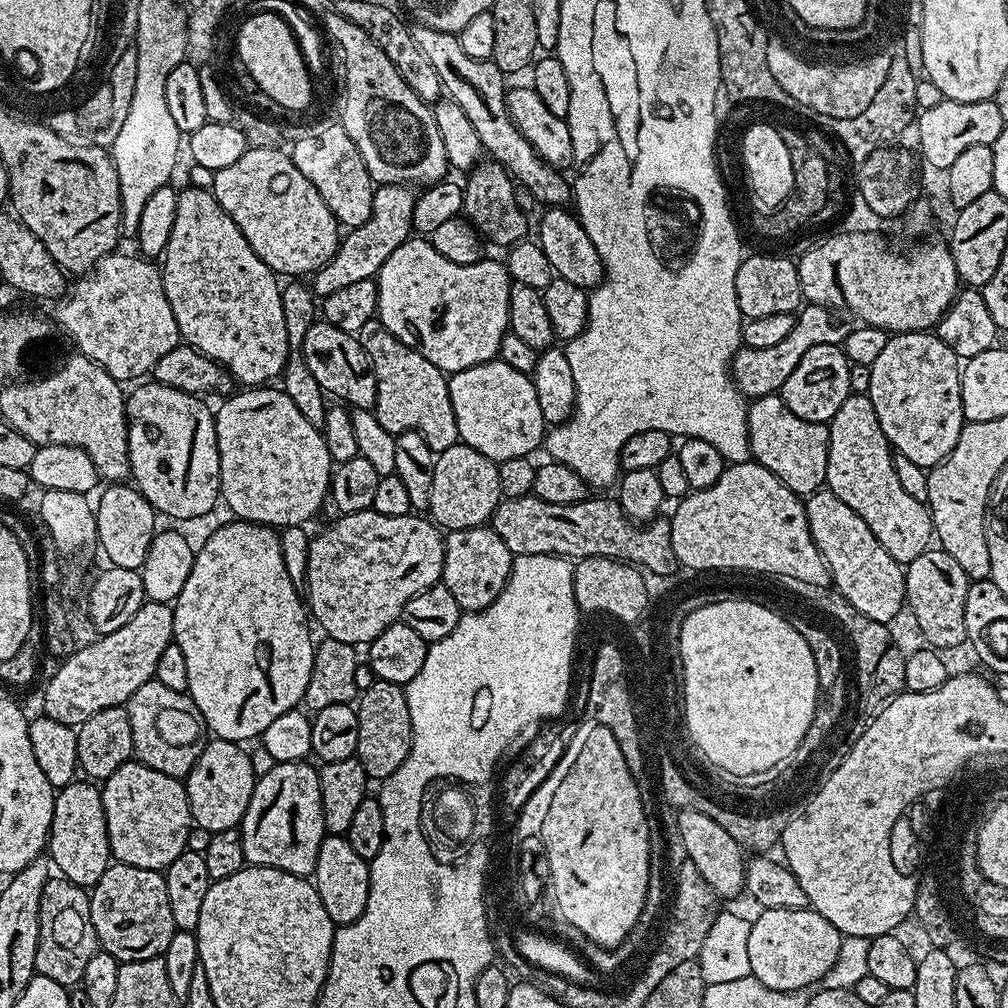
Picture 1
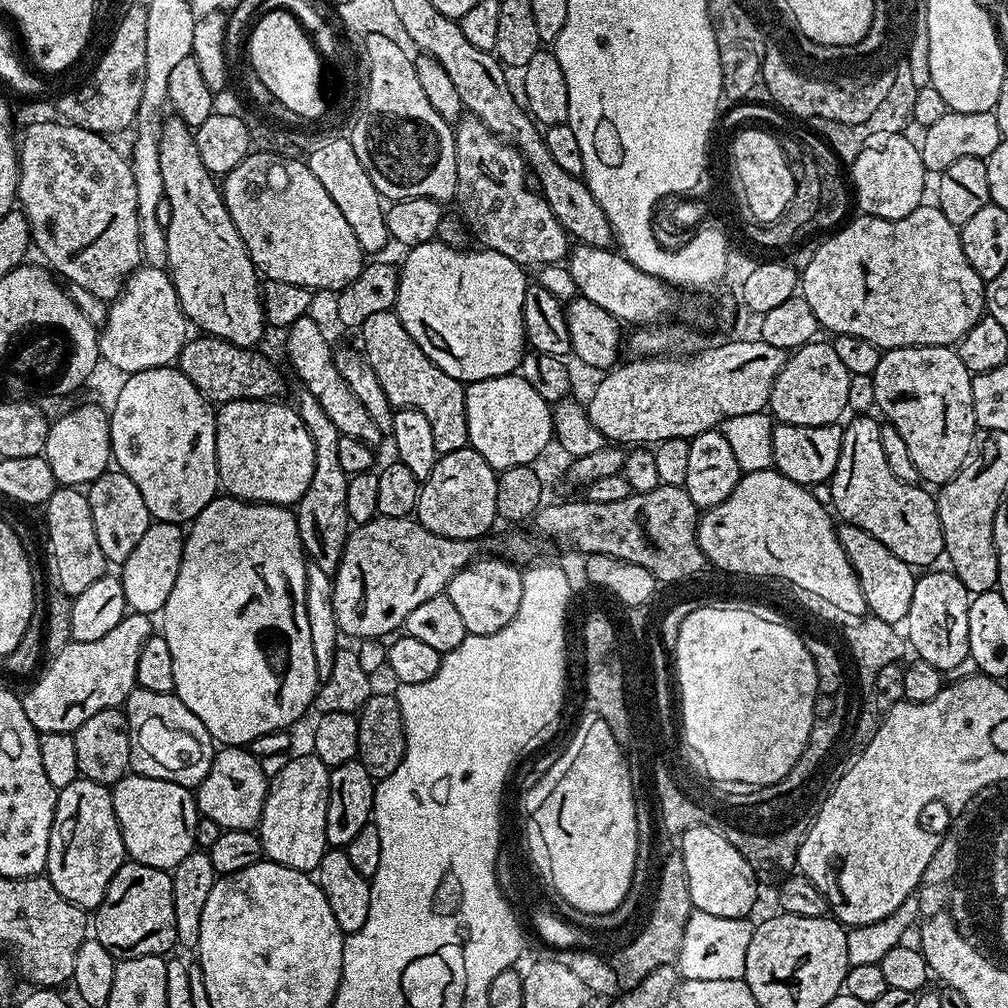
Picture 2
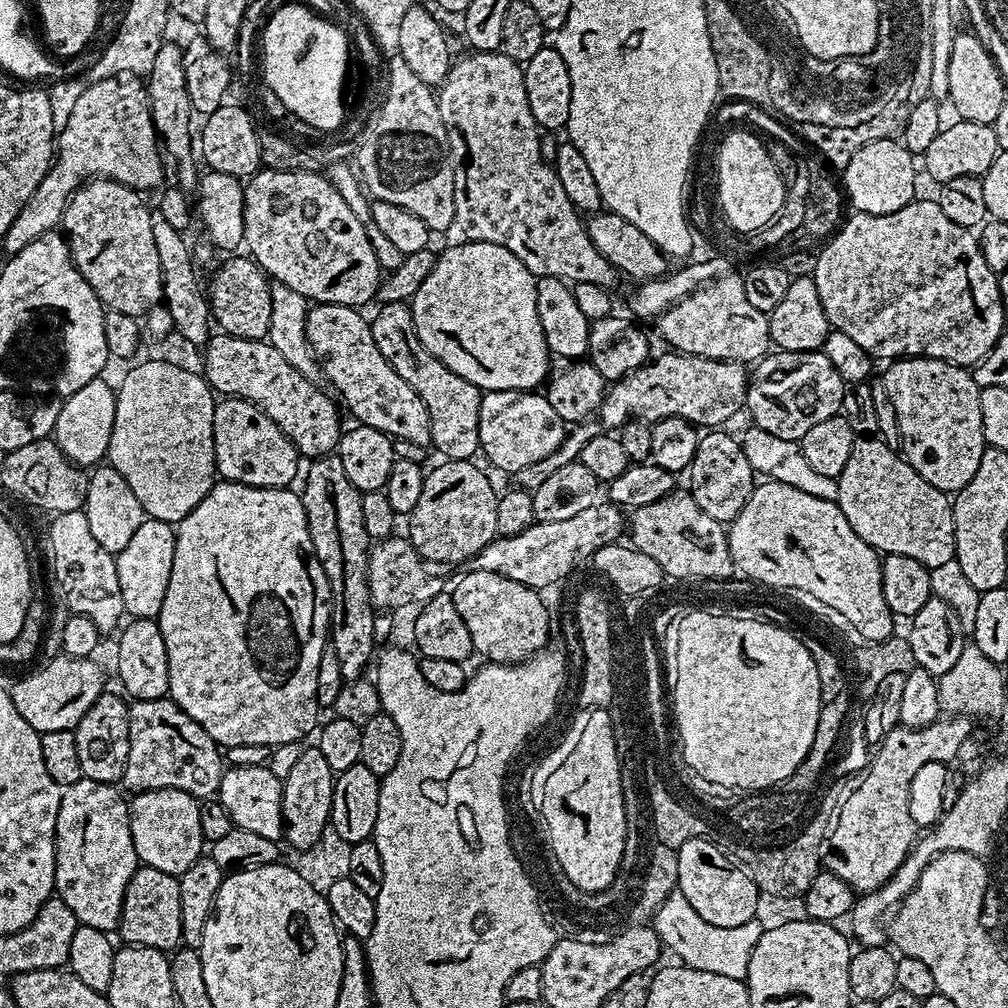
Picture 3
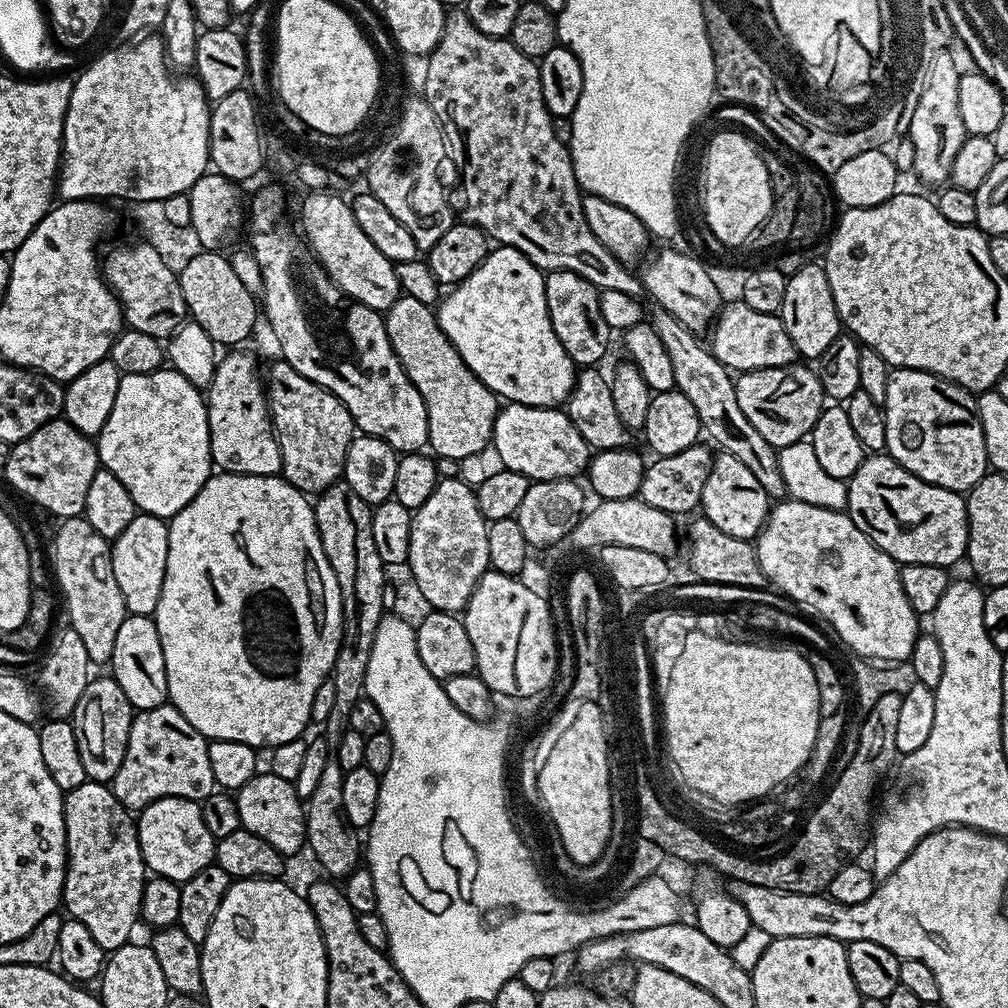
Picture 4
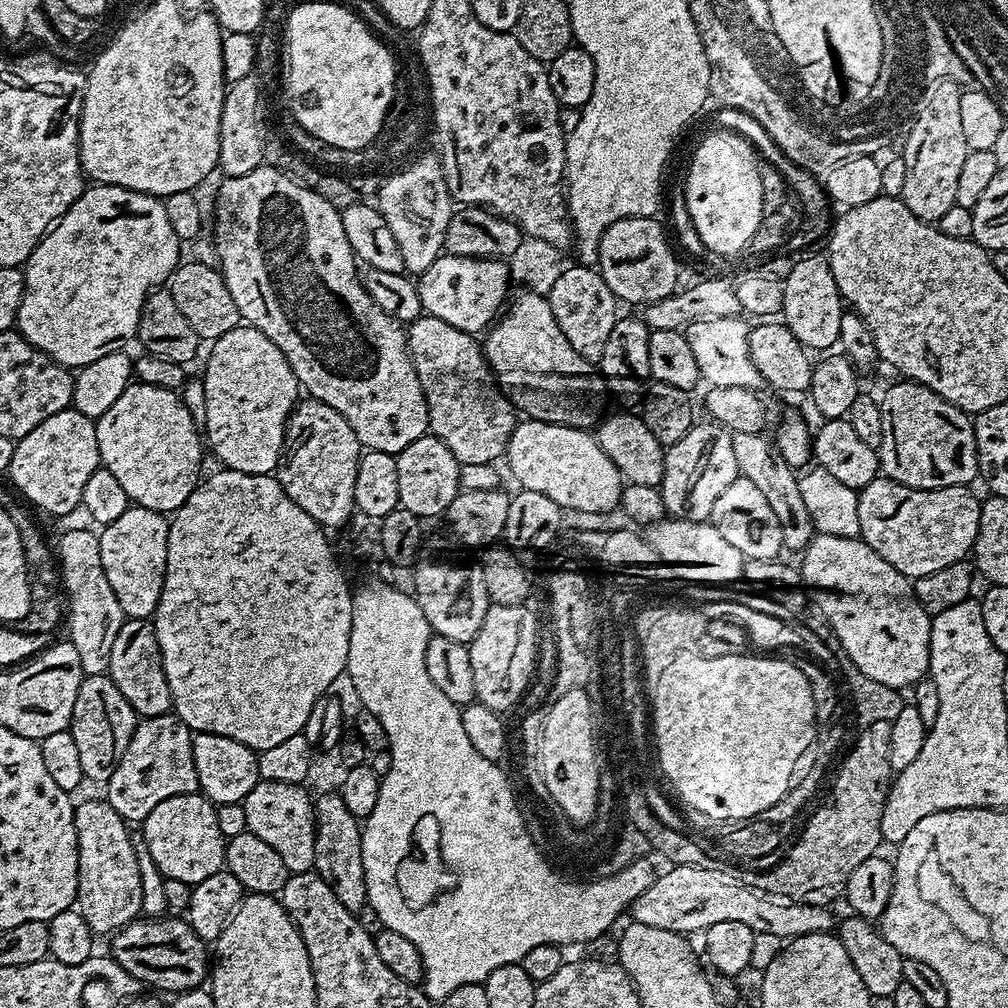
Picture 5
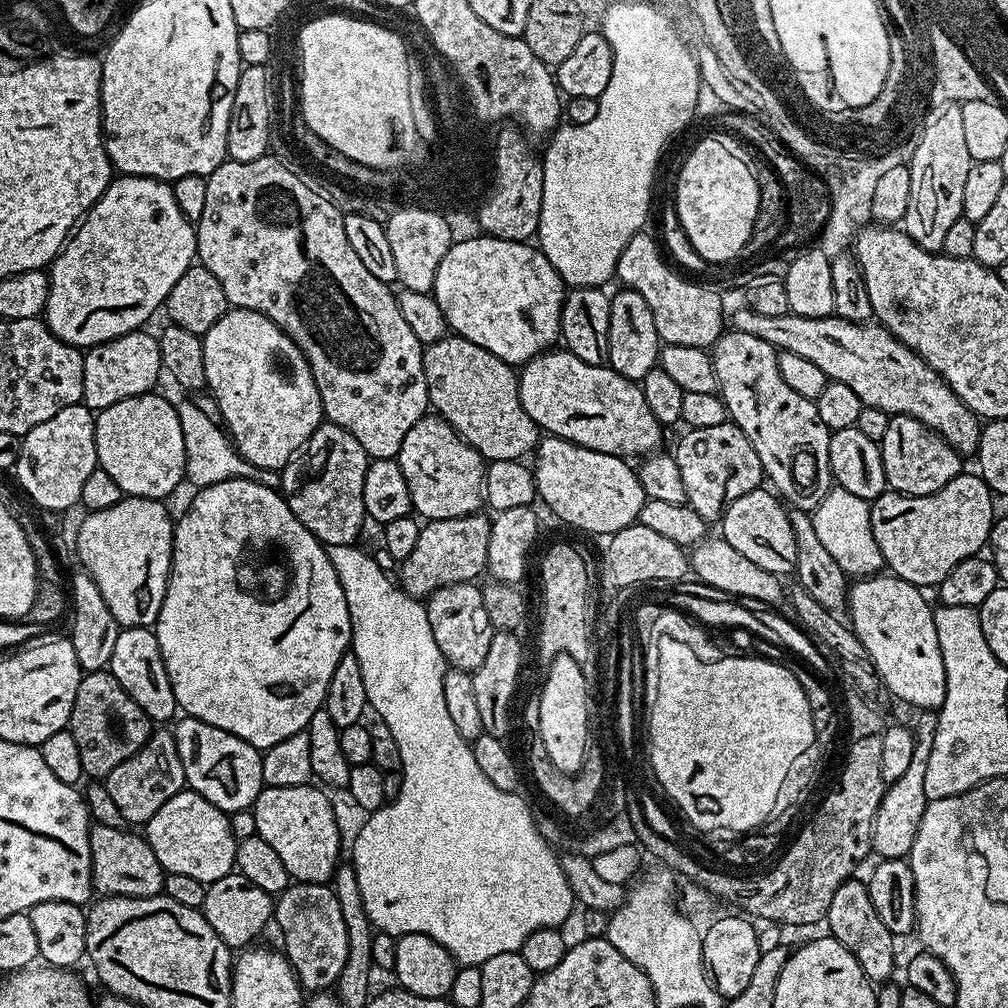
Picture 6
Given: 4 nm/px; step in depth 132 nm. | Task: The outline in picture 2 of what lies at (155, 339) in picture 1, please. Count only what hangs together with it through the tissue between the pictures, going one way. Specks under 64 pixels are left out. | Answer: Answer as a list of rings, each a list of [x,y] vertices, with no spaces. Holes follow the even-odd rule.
[[[143,265],[128,276],[124,291],[109,305],[107,320],[98,336],[100,357],[128,376],[146,369],[167,367],[179,359],[181,348],[190,336],[188,328],[190,322],[187,313],[184,313],[178,302],[169,273],[163,268]]]

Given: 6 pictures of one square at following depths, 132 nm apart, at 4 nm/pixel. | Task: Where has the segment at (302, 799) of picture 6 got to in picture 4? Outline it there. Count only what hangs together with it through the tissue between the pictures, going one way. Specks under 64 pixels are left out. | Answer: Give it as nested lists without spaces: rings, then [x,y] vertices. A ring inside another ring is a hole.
[[[264,770],[242,785],[234,799],[241,828],[258,834],[258,838],[266,838],[266,842],[270,842],[270,846],[274,846],[274,850],[284,857],[294,855],[305,847],[305,805],[302,797],[296,793],[293,781],[278,778],[271,770]]]

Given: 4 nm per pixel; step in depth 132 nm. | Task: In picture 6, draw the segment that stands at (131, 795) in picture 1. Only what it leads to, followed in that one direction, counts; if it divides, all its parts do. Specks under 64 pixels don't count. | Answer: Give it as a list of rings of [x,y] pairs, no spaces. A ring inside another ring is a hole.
[[[182,790],[174,794],[149,818],[146,825],[146,839],[154,850],[165,873],[187,874],[198,878],[205,886],[218,878],[230,874],[236,867],[236,837],[231,832],[229,813],[206,802],[202,794]]]

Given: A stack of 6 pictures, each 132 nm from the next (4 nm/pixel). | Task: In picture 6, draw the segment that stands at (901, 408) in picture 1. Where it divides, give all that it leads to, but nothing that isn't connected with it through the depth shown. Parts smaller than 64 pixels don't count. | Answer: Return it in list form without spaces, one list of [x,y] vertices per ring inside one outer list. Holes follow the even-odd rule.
[[[892,416],[879,446],[891,491],[907,496],[929,496],[961,475],[961,453],[955,452],[938,432],[909,416]]]

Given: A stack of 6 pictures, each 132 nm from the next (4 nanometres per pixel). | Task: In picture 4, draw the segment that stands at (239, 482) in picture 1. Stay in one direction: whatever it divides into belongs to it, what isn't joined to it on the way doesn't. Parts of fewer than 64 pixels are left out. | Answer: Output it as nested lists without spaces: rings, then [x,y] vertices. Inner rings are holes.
[[[232,350],[229,356],[219,357],[212,384],[206,390],[212,463],[225,472],[275,476],[280,472],[280,447],[268,414],[262,368],[256,365],[250,353],[240,351],[244,350]]]

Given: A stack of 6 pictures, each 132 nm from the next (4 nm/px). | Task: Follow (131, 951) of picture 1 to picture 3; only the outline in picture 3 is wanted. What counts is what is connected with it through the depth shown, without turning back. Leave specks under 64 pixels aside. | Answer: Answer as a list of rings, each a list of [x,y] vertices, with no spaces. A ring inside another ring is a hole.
[[[147,866],[137,867],[126,886],[126,894],[122,898],[122,914],[118,936],[128,946],[146,946],[165,954],[171,953],[181,943],[182,934],[182,894],[180,881],[175,876],[166,874],[162,870],[154,870]]]

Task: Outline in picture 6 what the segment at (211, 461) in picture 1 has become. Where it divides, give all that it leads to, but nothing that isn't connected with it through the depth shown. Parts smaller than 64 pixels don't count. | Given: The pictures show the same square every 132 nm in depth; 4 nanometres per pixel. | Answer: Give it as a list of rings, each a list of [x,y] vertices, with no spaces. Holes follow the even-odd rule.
[[[145,394],[143,396],[135,396],[134,398],[126,398],[122,402],[114,402],[114,406],[109,408],[99,409],[96,416],[96,458],[99,467],[106,470],[106,474],[110,474],[110,478],[114,478],[114,482],[118,482],[121,493],[130,496],[141,496],[147,500],[163,501],[164,496],[168,496],[176,487],[179,486],[180,480],[185,479],[184,467],[186,466],[186,446],[182,442],[182,422],[180,421],[180,414],[177,405],[171,404],[164,396],[156,396],[157,394]]]

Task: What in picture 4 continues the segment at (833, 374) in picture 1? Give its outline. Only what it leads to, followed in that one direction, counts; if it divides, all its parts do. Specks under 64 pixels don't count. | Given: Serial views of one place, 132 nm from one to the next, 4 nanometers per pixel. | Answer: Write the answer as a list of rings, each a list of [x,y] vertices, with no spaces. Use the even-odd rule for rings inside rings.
[[[793,362],[786,366],[777,368],[763,368],[753,372],[741,372],[735,377],[736,393],[738,394],[738,406],[742,406],[742,414],[750,418],[750,426],[766,438],[772,447],[777,450],[787,450],[791,444],[799,444],[811,433],[812,427],[818,422],[820,413],[826,407],[826,397],[820,379],[811,367],[800,364],[804,362]]]

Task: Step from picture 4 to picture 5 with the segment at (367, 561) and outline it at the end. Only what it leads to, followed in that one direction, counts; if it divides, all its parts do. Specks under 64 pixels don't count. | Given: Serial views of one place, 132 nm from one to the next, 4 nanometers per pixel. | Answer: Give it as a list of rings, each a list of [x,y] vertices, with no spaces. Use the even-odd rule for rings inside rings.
[[[338,792],[319,795],[314,802],[316,818],[315,862],[313,869],[346,910],[358,913],[367,905],[365,867],[362,864],[362,828],[356,816],[350,814]]]

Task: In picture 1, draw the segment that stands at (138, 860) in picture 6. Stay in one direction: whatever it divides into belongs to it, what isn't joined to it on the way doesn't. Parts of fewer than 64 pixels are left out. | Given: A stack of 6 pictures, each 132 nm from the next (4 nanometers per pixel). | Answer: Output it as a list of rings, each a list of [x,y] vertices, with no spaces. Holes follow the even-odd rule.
[[[73,782],[55,793],[52,831],[46,841],[47,851],[52,851],[52,860],[63,879],[72,884],[94,886],[108,869],[108,827],[104,817],[104,798],[95,783]]]

